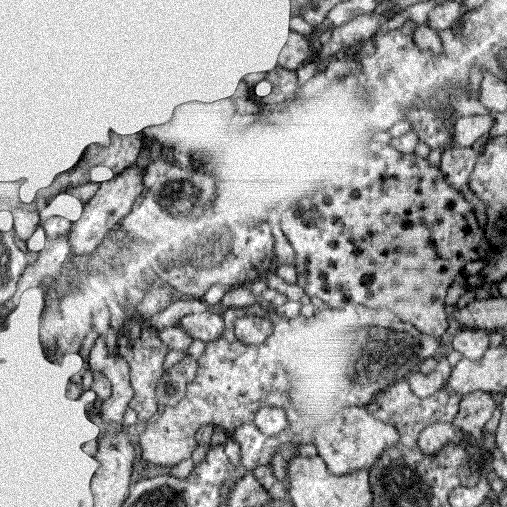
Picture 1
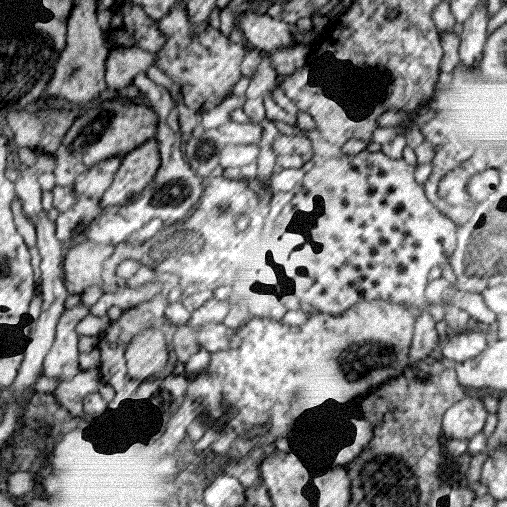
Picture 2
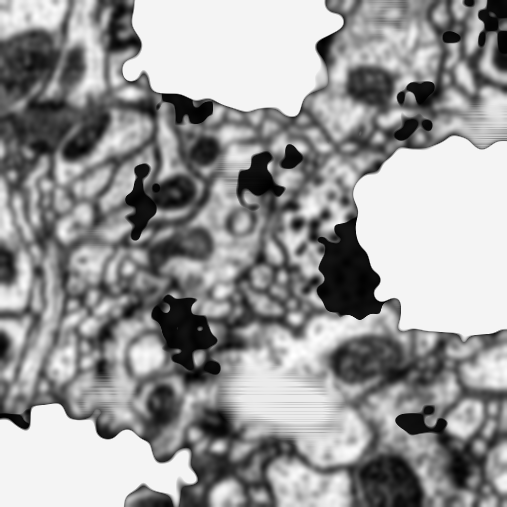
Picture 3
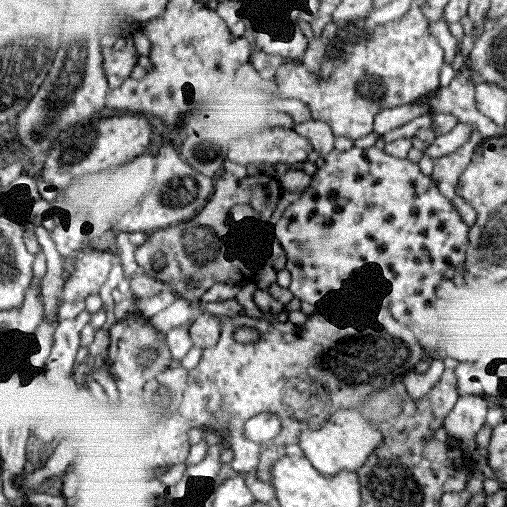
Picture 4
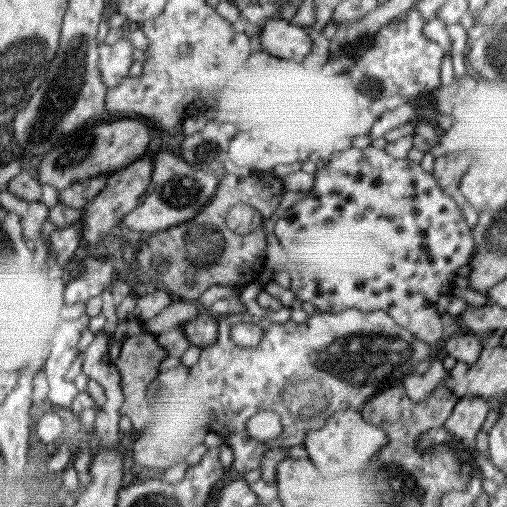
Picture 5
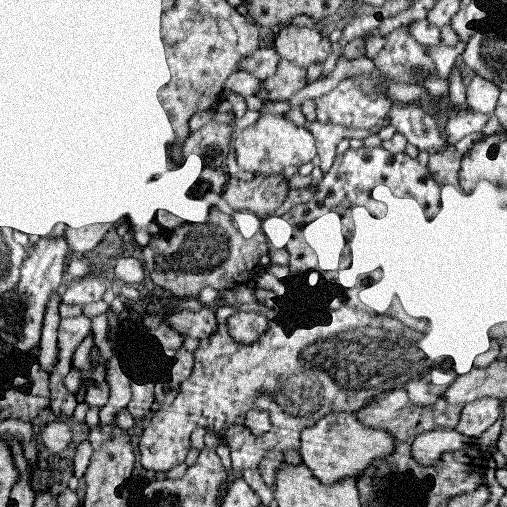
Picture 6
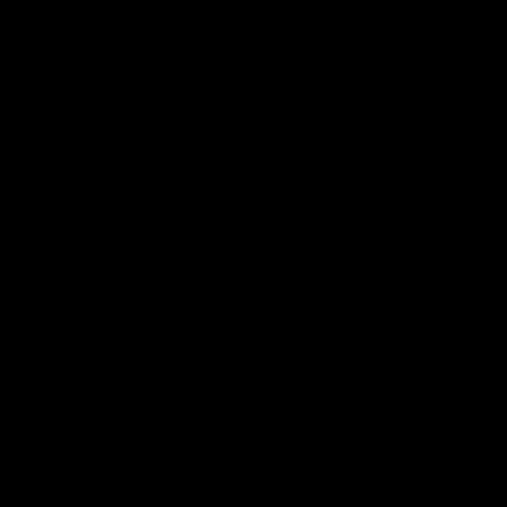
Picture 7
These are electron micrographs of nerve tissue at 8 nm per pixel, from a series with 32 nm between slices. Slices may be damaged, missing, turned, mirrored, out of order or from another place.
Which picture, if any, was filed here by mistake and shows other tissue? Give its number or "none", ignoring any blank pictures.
none

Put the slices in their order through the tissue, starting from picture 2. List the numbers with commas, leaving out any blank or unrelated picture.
2, 3, 4, 5, 1, 6

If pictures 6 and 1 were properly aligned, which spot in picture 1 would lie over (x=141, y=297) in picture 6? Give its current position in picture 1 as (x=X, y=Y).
(x=146, y=297)

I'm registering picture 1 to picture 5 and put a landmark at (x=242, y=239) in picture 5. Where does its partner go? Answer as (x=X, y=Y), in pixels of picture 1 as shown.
(x=247, y=233)

